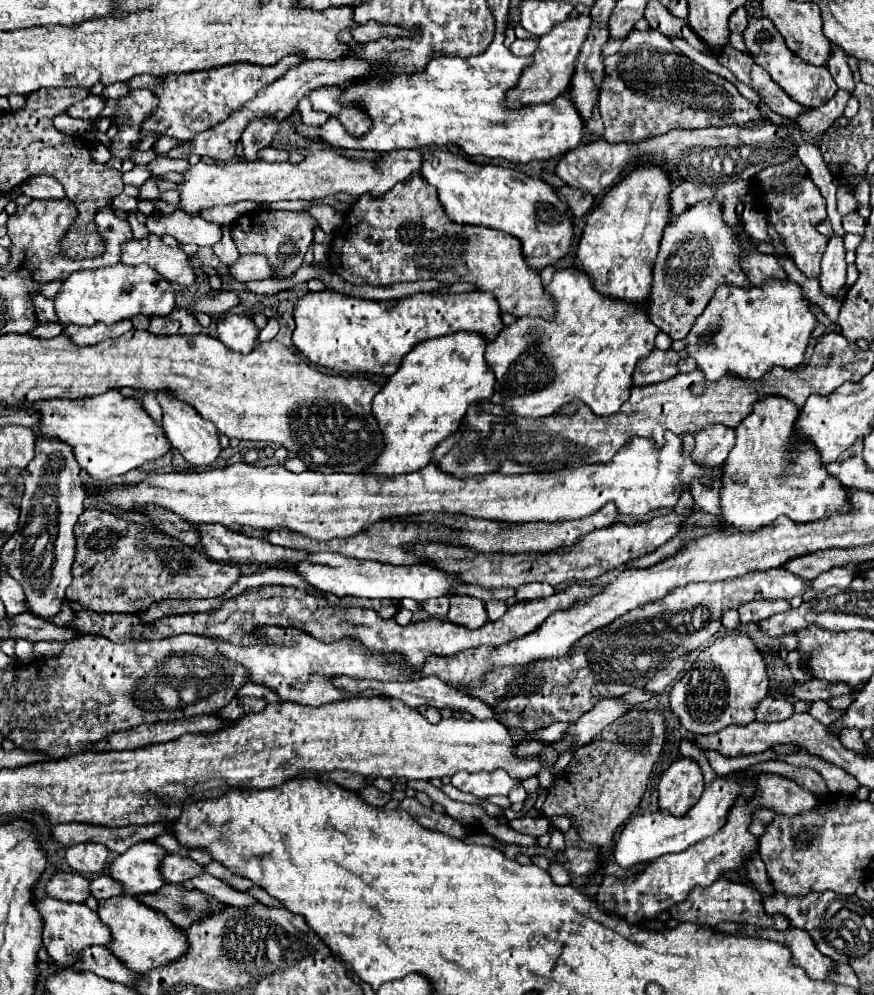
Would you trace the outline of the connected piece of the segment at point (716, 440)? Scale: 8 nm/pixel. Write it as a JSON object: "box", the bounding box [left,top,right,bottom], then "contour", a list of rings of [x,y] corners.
{"box":[691,427,735,467],"contour":[[[711,427],[711,429],[703,429],[703,433],[699,433],[695,437],[695,449],[691,453],[691,459],[697,465],[703,467],[721,467],[729,455],[729,451],[735,445],[735,431],[727,429],[727,427]]]}

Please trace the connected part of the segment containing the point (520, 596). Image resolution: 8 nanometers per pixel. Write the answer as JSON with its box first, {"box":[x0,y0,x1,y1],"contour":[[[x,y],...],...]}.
{"box":[515,583,555,601],"contour":[[[527,583],[523,587],[517,589],[515,599],[517,601],[529,601],[529,599],[543,599],[551,597],[555,593],[555,589],[549,583]]]}

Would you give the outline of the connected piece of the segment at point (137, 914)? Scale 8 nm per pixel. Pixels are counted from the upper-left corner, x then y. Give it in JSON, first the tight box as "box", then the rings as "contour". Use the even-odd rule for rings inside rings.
{"box":[97,897,187,973],"contour":[[[135,897],[103,899],[99,901],[97,915],[111,931],[107,949],[135,973],[147,973],[151,969],[169,965],[187,951],[187,939],[183,937],[183,931],[169,921],[163,921],[159,913],[151,913],[151,909],[143,907],[143,903],[139,903]]]}

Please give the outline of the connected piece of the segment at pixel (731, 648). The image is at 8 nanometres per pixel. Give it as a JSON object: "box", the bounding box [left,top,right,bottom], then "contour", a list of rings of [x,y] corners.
{"box":[669,633,769,735],"contour":[[[727,633],[699,653],[691,671],[673,685],[669,701],[687,731],[709,735],[727,725],[747,725],[755,721],[755,707],[767,693],[769,677],[761,653],[747,635]]]}

